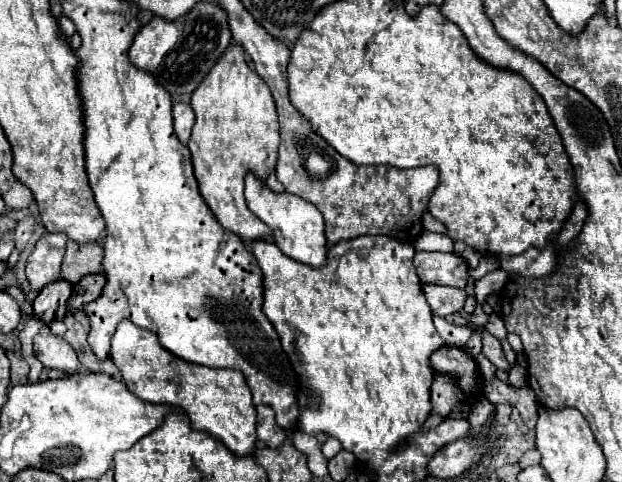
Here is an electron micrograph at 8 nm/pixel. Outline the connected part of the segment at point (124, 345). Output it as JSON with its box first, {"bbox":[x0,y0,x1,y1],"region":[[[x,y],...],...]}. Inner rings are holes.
{"bbox":[110,320,256,456],"region":[[[130,320],[118,324],[116,334],[112,336],[110,358],[120,368],[126,386],[142,402],[180,406],[188,412],[196,430],[222,440],[222,444],[238,456],[252,454],[256,442],[256,410],[252,406],[250,388],[240,370],[208,368],[180,360],[160,346],[154,332],[140,328]]]}

